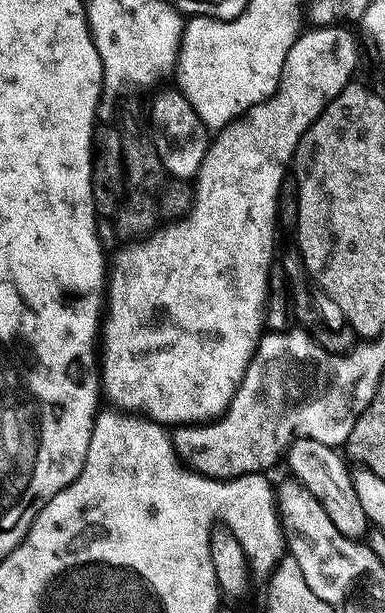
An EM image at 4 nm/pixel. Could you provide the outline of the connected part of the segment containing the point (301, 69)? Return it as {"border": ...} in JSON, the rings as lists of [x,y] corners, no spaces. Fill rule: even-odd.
{"border":[[[335,25],[332,27],[311,26],[309,29],[303,30],[292,45],[292,49],[288,49],[288,57],[284,61],[284,69],[282,70],[282,80],[278,82],[278,92],[276,92],[271,99],[266,100],[266,102],[258,103],[251,111],[247,111],[246,114],[241,115],[239,119],[234,120],[233,123],[227,123],[221,131],[213,136],[212,142],[207,146],[206,156],[202,162],[202,168],[199,169],[197,176],[192,183],[194,189],[194,204],[190,207],[190,213],[182,216],[181,219],[167,222],[165,224],[167,227],[165,227],[165,225],[159,226],[153,233],[139,238],[137,241],[130,241],[125,245],[122,245],[126,247],[119,246],[117,250],[113,252],[115,255],[112,255],[112,262],[108,267],[108,282],[104,292],[104,318],[100,324],[100,391],[104,396],[105,402],[106,399],[110,402],[107,404],[109,404],[111,408],[125,411],[127,413],[141,413],[145,418],[152,419],[154,422],[163,425],[197,425],[199,423],[213,421],[217,419],[219,415],[226,414],[226,409],[231,401],[233,401],[238,386],[241,385],[241,379],[244,377],[245,371],[248,369],[248,365],[253,359],[254,351],[257,349],[258,342],[261,341],[264,334],[264,328],[266,327],[266,313],[268,310],[268,300],[270,298],[270,276],[272,274],[270,262],[274,259],[274,230],[279,230],[280,227],[278,222],[278,194],[282,191],[283,179],[287,178],[288,164],[293,160],[294,151],[298,148],[298,143],[304,137],[304,133],[307,129],[316,121],[316,117],[320,117],[322,110],[325,109],[355,78],[354,66],[358,63],[358,43],[354,40],[354,35],[350,30],[351,28],[346,25]]]}

